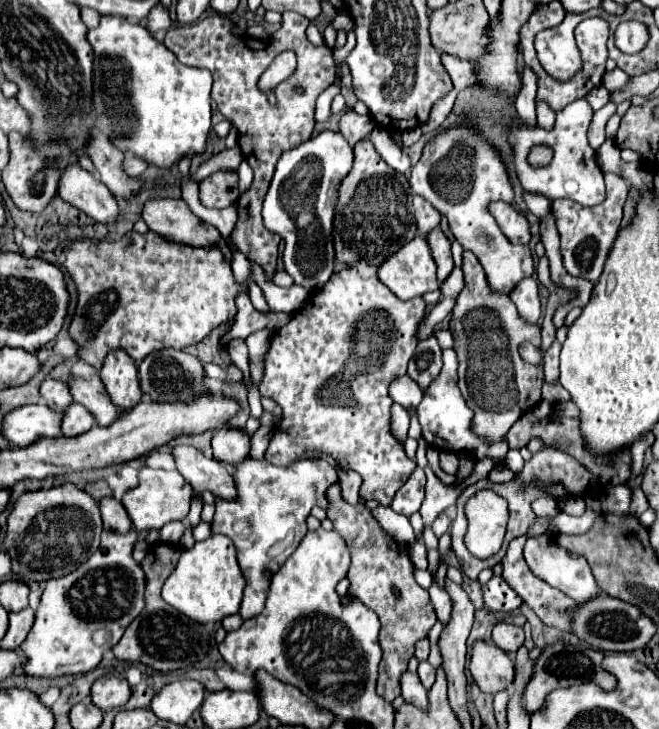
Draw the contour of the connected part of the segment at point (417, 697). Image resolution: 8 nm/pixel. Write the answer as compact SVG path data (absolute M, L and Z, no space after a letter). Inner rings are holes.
M406 671L402 675L402 679L400 679L400 685L402 685L402 697L404 697L404 701L416 705L422 711L426 711L426 707L428 707L428 689L422 687L418 675Z

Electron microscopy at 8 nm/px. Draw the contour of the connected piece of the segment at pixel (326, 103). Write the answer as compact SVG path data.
M334 83L334 85L330 85L330 87L318 97L318 101L316 101L316 121L324 121L324 119L330 117L330 103L332 103L332 99L334 99L338 93L340 93L340 85Z

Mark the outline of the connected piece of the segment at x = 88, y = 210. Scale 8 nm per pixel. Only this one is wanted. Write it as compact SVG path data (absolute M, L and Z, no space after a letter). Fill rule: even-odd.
M70 165L62 173L58 197L78 207L98 223L112 223L120 215L118 201L110 189L80 165Z

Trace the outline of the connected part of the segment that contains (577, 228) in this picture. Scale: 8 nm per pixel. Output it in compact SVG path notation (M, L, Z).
M606 173L604 181L606 181L606 199L600 205L584 207L584 205L574 203L572 199L552 201L552 213L556 217L556 227L558 227L560 241L562 241L564 267L570 275L588 279L592 283L596 283L602 273L604 261L608 257L608 251L614 243L614 235L622 221L622 207L628 199L628 187L622 177L614 173Z

